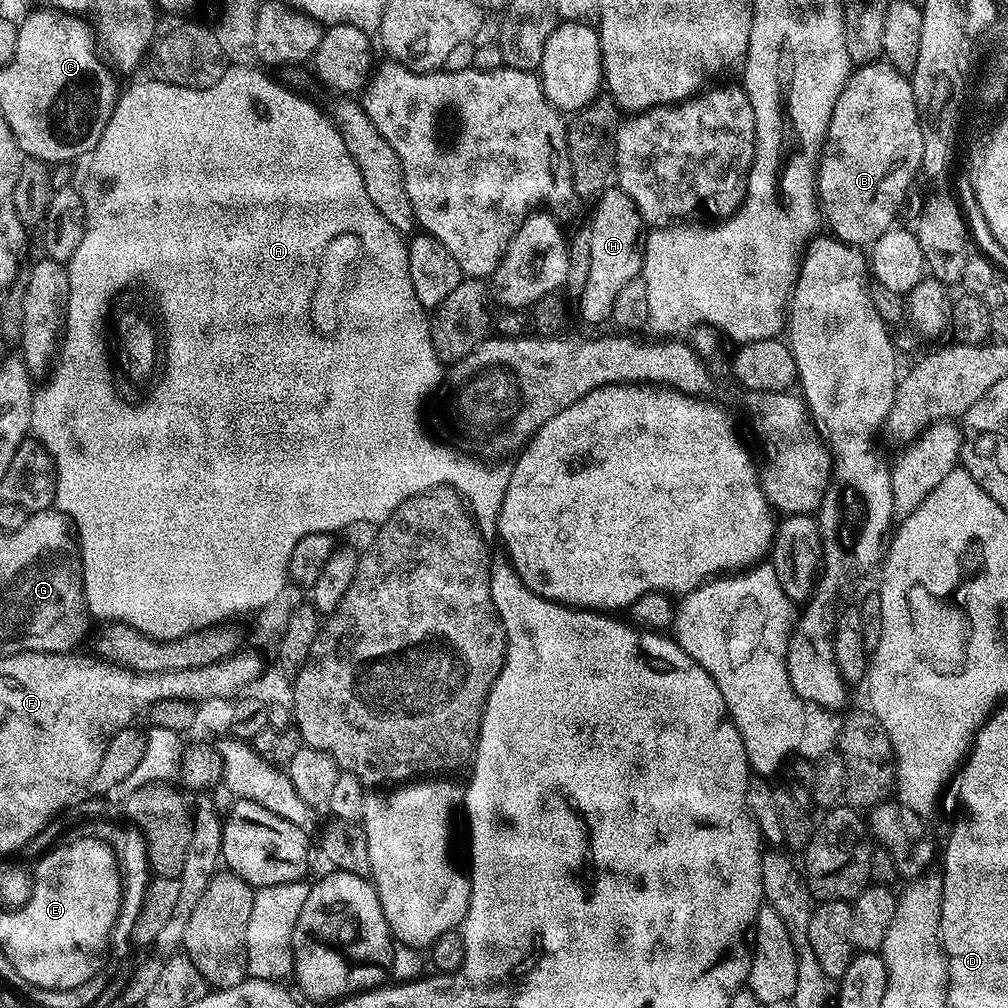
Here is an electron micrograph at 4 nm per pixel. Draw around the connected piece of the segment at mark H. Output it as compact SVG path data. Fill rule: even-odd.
M610 186L595 197L596 209L588 224L591 231L591 267L587 275L586 288L578 301L580 316L588 324L608 324L612 319L614 301L618 299L618 290L626 282L637 279L644 266L642 251L642 233L645 220L640 216L638 206L619 186Z

